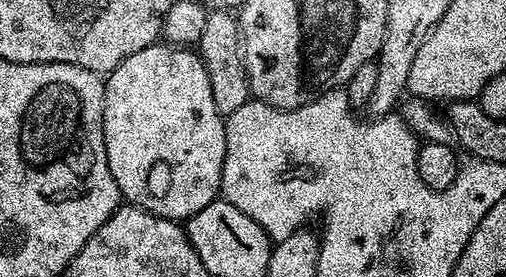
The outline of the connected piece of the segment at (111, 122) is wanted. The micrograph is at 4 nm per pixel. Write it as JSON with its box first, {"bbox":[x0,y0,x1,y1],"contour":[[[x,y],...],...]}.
{"bbox":[103,44,227,220],"contour":[[[170,44],[141,48],[106,75],[103,91],[103,135],[109,172],[113,172],[120,195],[130,205],[162,218],[186,220],[220,197],[227,123],[213,104],[209,72],[205,72],[203,59],[194,49]]]}

